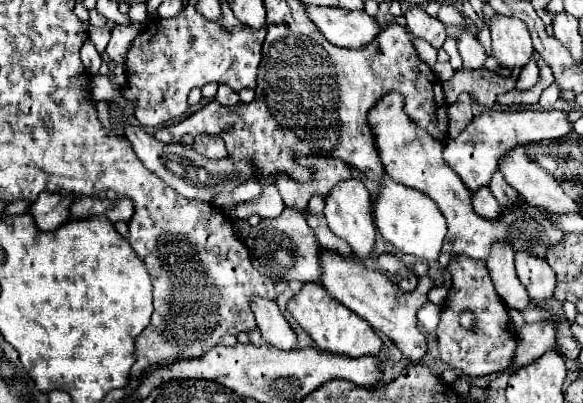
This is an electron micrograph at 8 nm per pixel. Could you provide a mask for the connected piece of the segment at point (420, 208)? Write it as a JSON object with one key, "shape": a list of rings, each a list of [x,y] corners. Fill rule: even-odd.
{"shape":[[[384,179],[380,183],[380,197],[374,205],[374,223],[380,229],[382,237],[390,241],[400,253],[414,255],[426,263],[438,259],[442,241],[448,231],[440,209],[434,205],[434,201],[430,201],[430,197],[392,179]]]}

